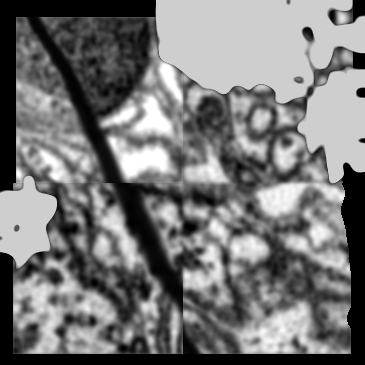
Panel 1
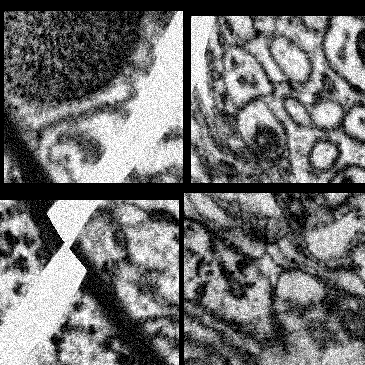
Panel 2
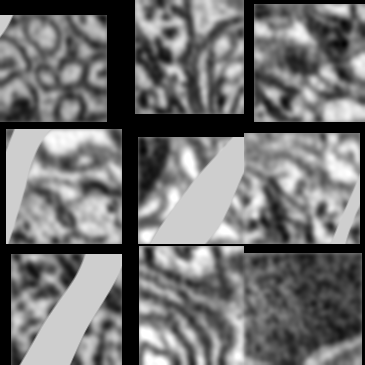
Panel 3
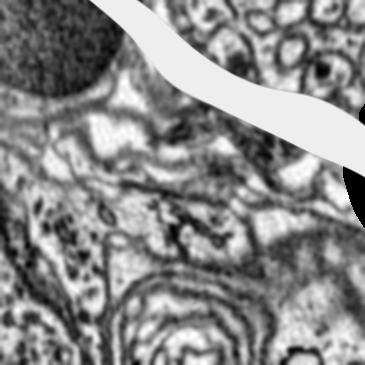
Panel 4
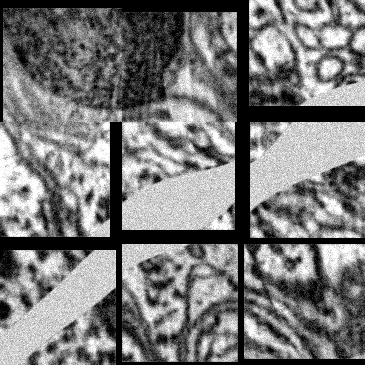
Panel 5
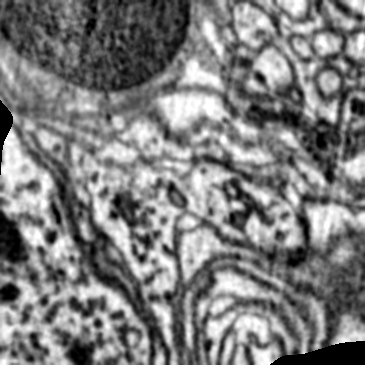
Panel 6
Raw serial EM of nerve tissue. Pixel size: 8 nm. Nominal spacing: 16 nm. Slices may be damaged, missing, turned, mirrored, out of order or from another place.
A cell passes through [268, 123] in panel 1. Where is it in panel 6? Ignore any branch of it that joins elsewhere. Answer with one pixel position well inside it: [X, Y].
[330, 81]

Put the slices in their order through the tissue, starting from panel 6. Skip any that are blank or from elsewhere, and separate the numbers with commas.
6, 5, 4, 3, 2, 1

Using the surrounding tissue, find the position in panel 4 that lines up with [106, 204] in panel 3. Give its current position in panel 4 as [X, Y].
[145, 203]

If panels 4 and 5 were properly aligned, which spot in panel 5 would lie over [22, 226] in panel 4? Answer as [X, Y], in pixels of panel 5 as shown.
[74, 217]

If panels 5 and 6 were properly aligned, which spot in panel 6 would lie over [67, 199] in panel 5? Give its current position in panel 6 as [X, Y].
[79, 195]

